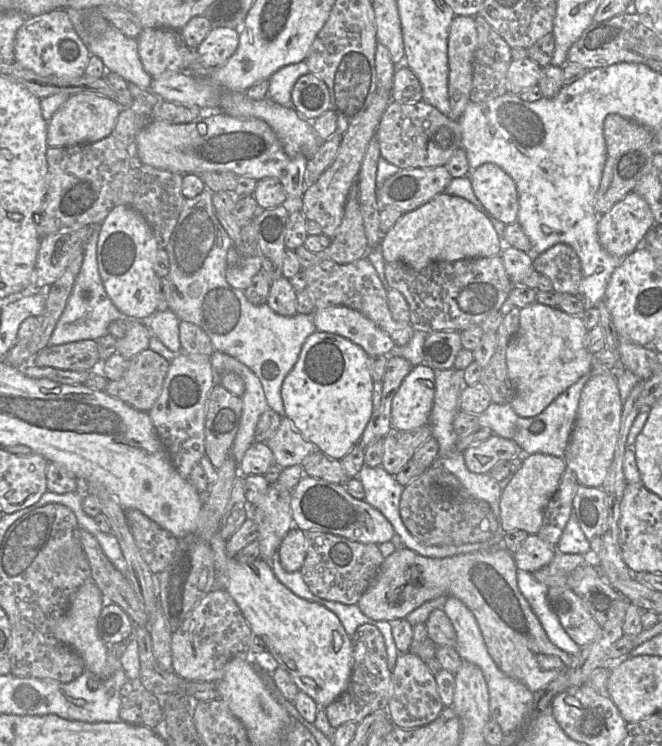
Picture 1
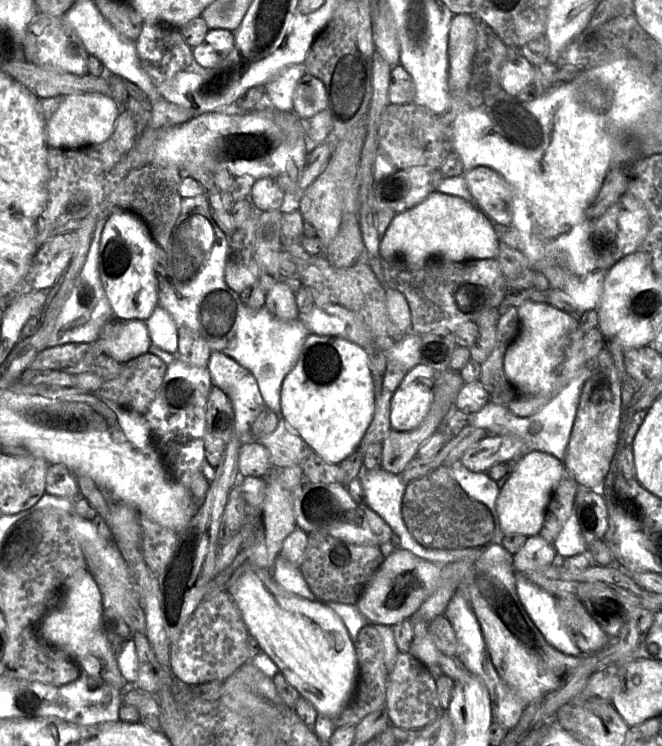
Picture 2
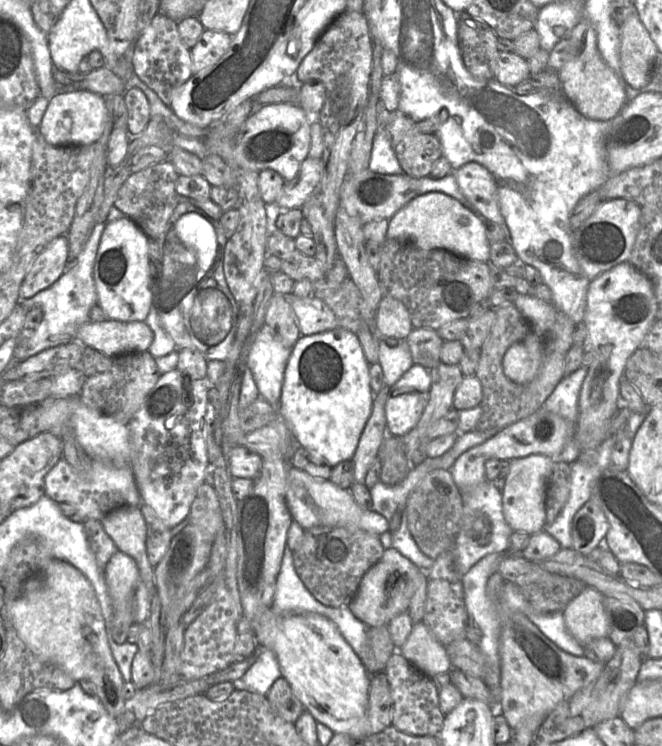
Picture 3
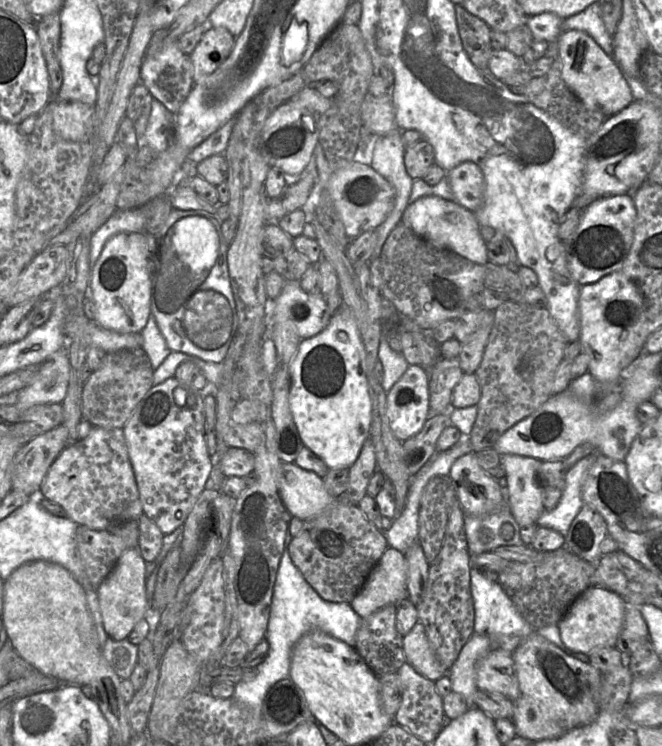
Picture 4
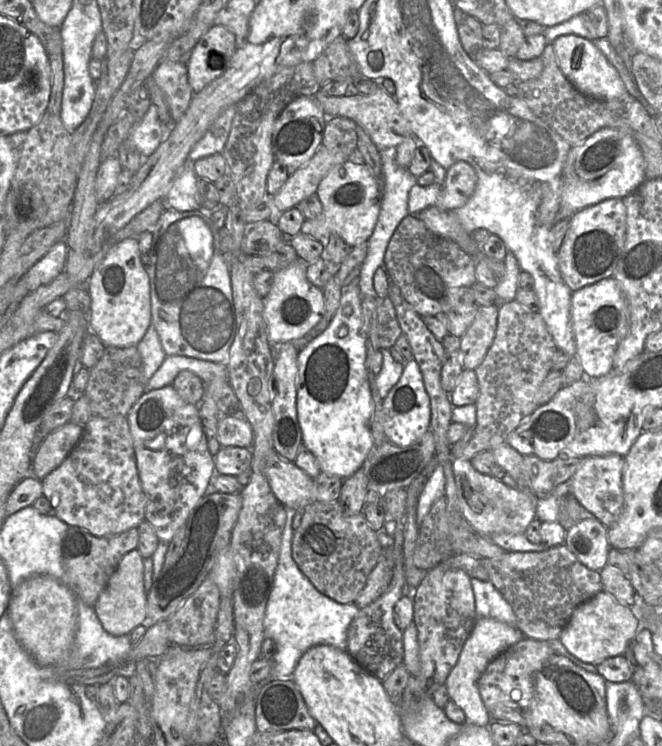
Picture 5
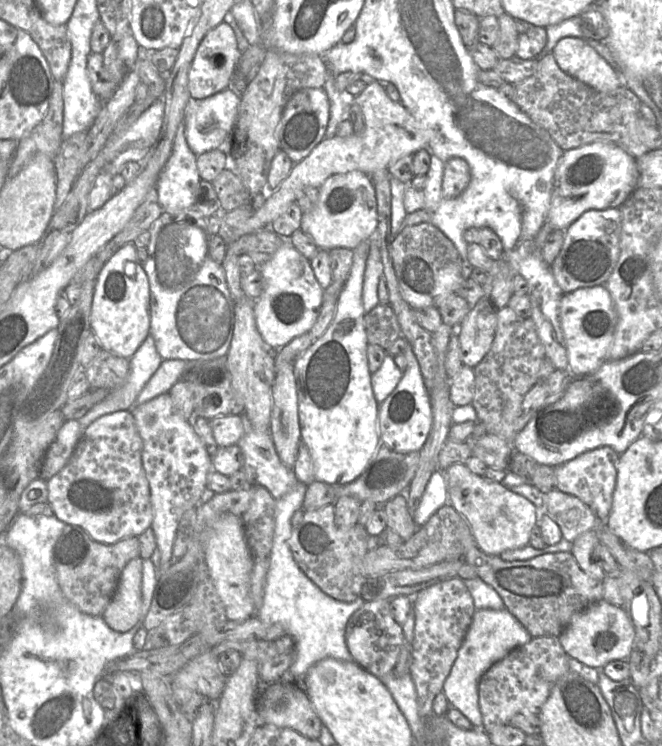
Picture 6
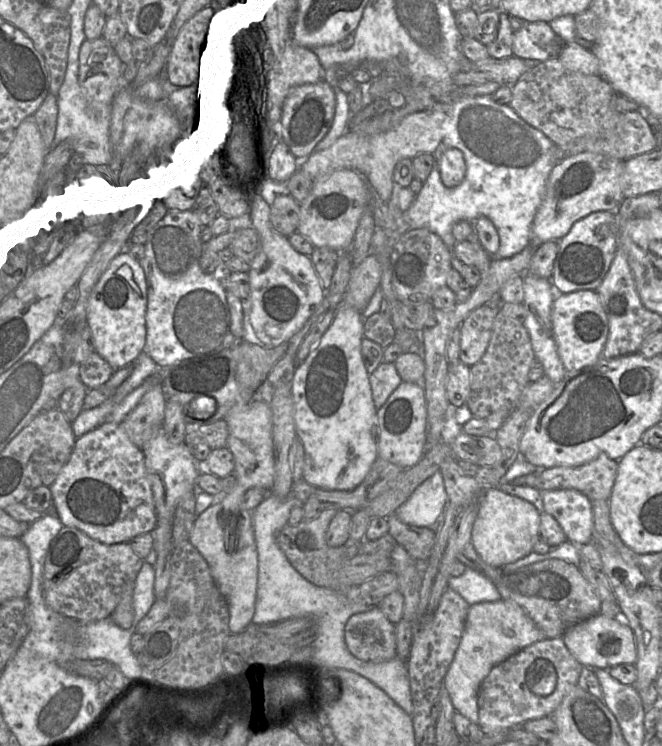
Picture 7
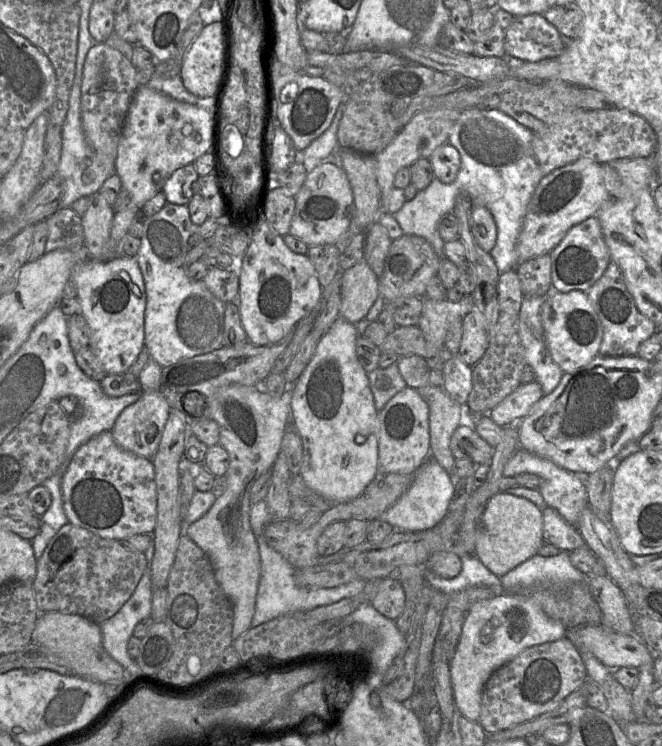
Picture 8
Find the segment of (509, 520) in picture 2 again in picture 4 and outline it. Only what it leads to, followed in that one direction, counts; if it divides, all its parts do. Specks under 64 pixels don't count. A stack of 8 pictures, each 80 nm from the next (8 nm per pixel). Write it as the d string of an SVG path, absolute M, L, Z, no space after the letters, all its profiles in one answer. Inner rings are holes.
M514 454L500 457L507 479L507 506L520 528L535 524L544 512L537 468L543 461Z

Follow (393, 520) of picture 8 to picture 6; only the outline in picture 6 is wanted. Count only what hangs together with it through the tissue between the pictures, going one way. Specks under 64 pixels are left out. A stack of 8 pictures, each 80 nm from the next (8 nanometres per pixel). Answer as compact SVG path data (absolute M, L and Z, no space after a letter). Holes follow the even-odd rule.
M441 470L430 477L419 503L413 510L413 520L418 527L424 526L430 517L448 503L447 484Z

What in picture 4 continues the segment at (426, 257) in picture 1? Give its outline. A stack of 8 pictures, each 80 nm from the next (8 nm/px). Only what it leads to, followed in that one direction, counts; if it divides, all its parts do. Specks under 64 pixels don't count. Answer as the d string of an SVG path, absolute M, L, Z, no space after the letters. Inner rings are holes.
M438 196L421 197L408 204L400 222L434 247L448 249L476 264L484 265L488 262L487 242L480 234L481 225L475 213L455 201L445 200Z

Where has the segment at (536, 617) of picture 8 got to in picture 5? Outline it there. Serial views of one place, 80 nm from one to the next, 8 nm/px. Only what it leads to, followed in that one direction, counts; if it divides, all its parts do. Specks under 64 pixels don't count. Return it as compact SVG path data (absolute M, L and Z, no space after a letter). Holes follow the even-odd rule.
M477 618L474 627L467 638L456 664L451 669L445 685L449 699L465 713L468 723L478 726L489 726L492 722L485 708L478 689L478 679L487 665L510 646L520 642L524 634L518 627L500 622L493 618Z

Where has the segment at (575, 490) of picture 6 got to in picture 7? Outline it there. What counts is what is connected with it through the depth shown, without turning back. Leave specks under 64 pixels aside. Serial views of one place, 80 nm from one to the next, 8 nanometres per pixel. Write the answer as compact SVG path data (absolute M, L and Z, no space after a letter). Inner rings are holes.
M601 453L596 459L576 467L559 466L548 469L539 469L526 475L526 485L535 487L540 491L574 489L586 495L591 502L596 500L608 500L618 472L618 461L605 453Z

